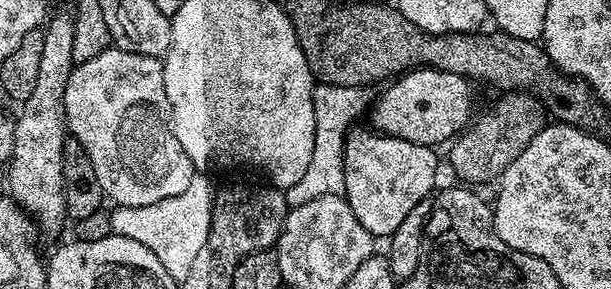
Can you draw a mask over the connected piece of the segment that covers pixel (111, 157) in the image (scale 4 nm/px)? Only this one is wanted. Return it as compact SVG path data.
M115 48L106 49L94 56L94 60L73 65L64 103L68 134L82 144L86 156L90 156L90 164L94 164L94 176L98 176L98 184L102 184L105 199L112 201L113 198L116 206L154 204L178 196L192 183L192 161L172 131L172 109L166 96L161 59Z

